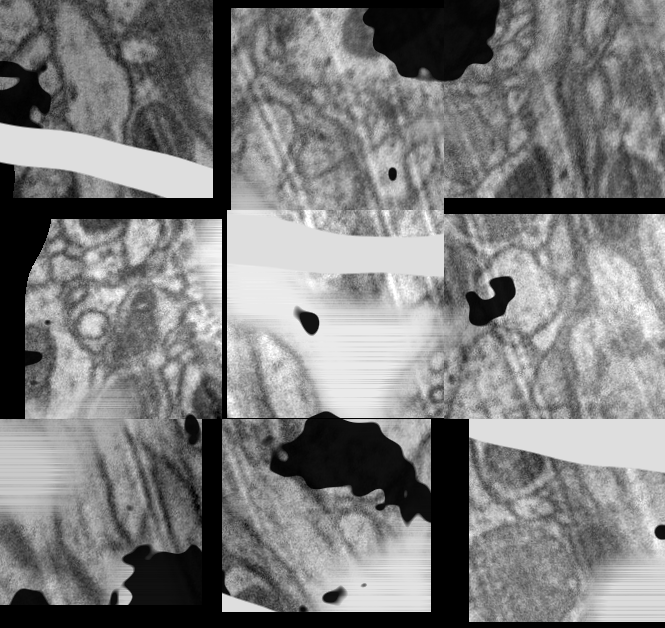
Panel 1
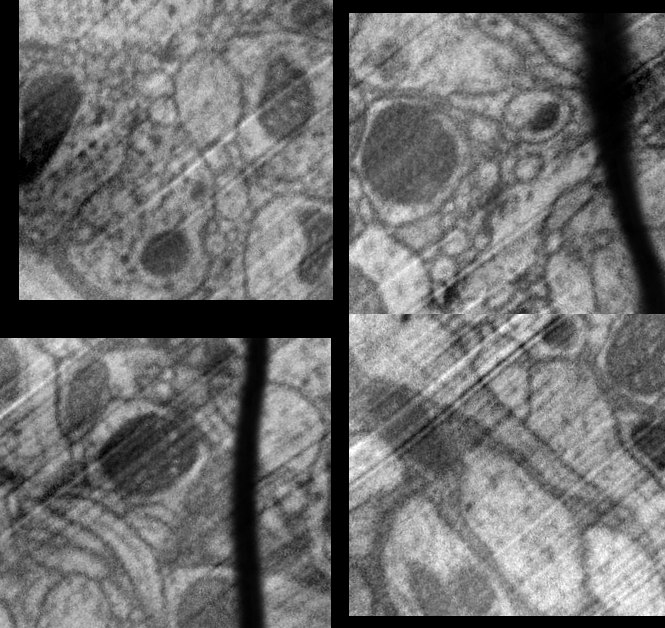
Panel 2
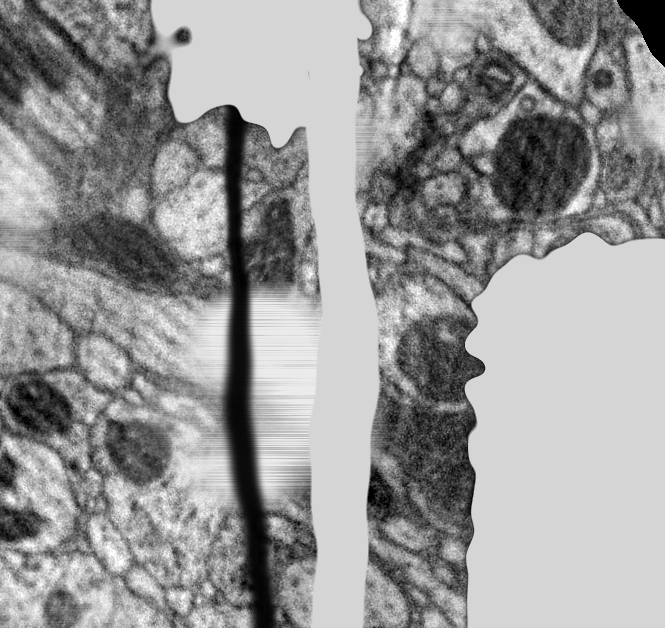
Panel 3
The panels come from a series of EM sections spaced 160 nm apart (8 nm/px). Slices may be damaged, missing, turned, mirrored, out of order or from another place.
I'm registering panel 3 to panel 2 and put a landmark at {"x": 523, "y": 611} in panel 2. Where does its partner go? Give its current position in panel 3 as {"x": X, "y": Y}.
{"x": 5, "y": 117}

